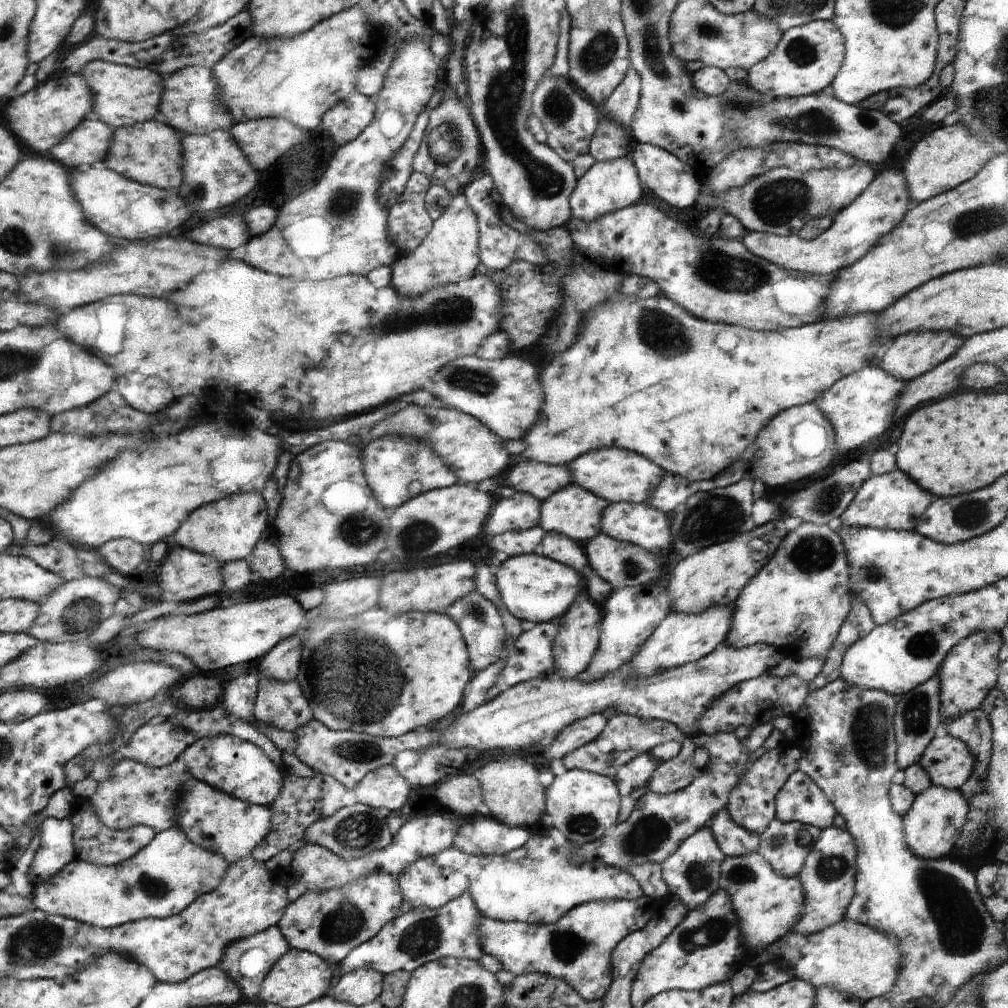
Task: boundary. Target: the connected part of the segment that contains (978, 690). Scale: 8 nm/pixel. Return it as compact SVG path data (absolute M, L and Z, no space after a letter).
M978 631L963 638L945 656L945 662L942 664L939 674L942 684L942 716L948 718L948 712L964 715L981 708L982 703L988 698L989 692L997 686L1002 646L1004 646L1004 637L1000 632Z

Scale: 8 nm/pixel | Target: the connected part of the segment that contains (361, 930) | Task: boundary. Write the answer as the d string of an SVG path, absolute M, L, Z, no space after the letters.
M379 872L342 888L306 892L289 903L277 927L290 947L317 954L327 962L342 963L353 948L373 939L386 923L397 918L403 900L399 882L390 873Z

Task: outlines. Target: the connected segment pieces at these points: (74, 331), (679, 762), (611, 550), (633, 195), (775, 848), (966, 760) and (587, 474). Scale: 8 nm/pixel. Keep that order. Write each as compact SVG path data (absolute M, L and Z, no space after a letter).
M102 302L89 304L85 307L76 308L70 314L63 314L58 320L59 328L66 336L70 336L74 342L84 344L86 348L94 346L98 338L98 314L96 310L102 306Z
M687 736L681 745L678 756L662 761L661 767L657 768L651 779L650 791L661 795L681 791L696 778L699 770L693 765L693 756L697 745L691 736Z
M601 533L596 538L583 545L590 568L596 572L602 580L606 580L612 589L647 586L662 575L662 562L660 556L648 552L645 548L626 541L616 540L612 536Z
M620 156L620 158L606 162L596 161L594 166L577 180L577 188L570 199L573 210L572 218L584 220L584 222L600 219L604 215L609 215L642 200L642 189L640 174L633 164L632 157Z
M774 818L768 826L768 830L762 832L760 838L760 847L758 853L762 857L766 856L769 864L774 864L778 872L782 872L784 877L798 877L798 874L805 867L805 861L808 859L810 852L817 845L820 839L821 829L811 824L801 822L785 822Z
M942 732L926 747L920 763L932 784L959 790L973 774L976 757L965 741Z
M618 447L601 448L578 456L567 466L574 472L572 484L580 484L582 488L604 497L609 503L647 503L650 496L654 496L654 491L661 486L666 474L660 465L654 464L648 457Z

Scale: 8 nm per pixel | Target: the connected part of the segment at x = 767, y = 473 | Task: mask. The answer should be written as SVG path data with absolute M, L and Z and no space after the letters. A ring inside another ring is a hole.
M814 403L794 405L793 407L787 408L774 418L769 426L758 435L758 440L752 447L746 448L741 458L744 468L743 478L750 478L754 481L762 480L766 486L774 488L774 486L784 486L786 480L788 480L788 484L790 482L804 480L804 478L812 476L814 472L826 468L832 462L834 454L836 454L837 434L832 432L832 425L830 418ZM796 424L816 424L816 426L824 426L826 428L826 434L830 434L830 438L826 438L826 440L830 440L832 450L826 450L826 452L822 452L816 458L800 458L792 450L792 446L790 446L792 432L794 432L794 426Z

